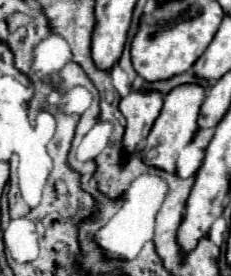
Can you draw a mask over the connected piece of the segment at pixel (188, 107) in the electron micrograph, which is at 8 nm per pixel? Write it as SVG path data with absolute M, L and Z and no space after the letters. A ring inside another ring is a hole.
M179 84L169 94L165 94L161 114L155 120L155 126L151 128L149 138L145 138L143 148L141 148L143 160L149 166L155 166L155 168L161 168L167 172L175 172L175 162L177 162L179 152L195 138L197 116L199 116L199 108L203 104L203 98L205 98L205 88L201 84ZM147 140L149 140L149 144L147 144ZM149 152L153 152L153 156L147 160Z

